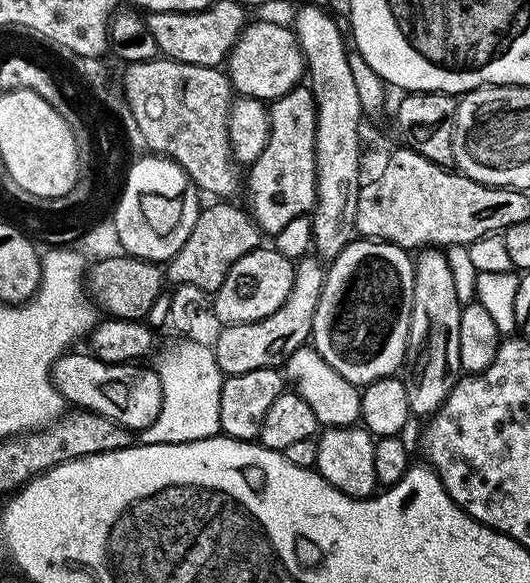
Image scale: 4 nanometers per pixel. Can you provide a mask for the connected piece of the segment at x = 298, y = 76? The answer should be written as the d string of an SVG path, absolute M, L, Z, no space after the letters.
M250 20L229 52L227 76L230 85L242 97L254 97L272 103L298 88L306 76L306 61L294 30L277 21Z

